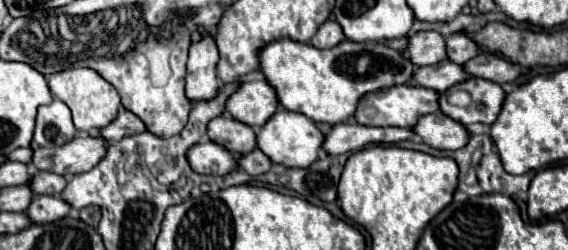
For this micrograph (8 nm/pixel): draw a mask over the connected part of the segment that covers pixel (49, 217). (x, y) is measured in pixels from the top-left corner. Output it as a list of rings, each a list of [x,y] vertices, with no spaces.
[[[35,196],[27,208],[29,218],[35,224],[49,224],[65,218],[71,212],[71,206],[59,196]]]

